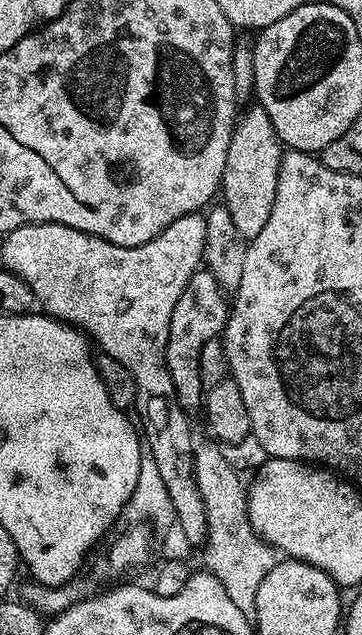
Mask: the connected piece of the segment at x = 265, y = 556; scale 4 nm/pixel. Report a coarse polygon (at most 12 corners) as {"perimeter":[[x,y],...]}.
{"perimeter":[[192,433],[205,567],[255,617],[275,549],[223,445]]}

